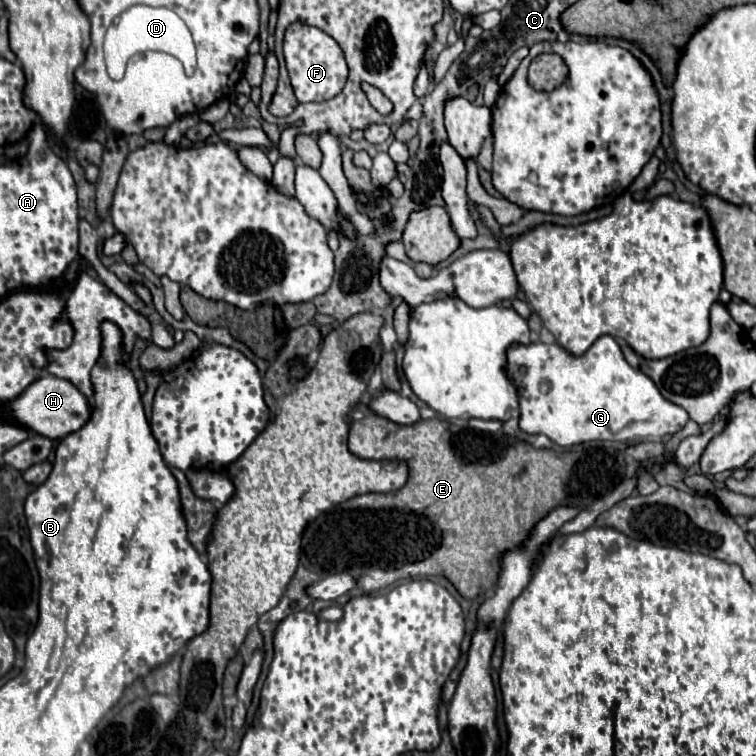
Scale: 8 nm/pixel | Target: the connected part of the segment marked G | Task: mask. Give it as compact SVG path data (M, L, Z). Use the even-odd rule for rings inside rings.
M601 336L583 356L573 356L559 344L531 342L529 346L519 344L509 348L507 358L507 374L519 388L519 428L527 434L545 434L563 448L591 440L659 440L667 434L675 434L689 420L689 414L681 406L661 396L659 388L647 374L629 366L613 336Z

